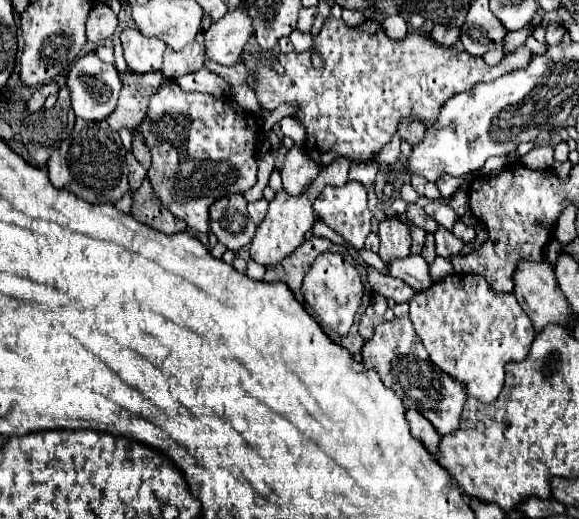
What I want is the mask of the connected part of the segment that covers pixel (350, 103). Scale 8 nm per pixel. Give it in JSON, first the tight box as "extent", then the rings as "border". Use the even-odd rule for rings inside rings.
{"extent":[255,17,533,163],"border":[[[327,17],[323,29],[317,37],[313,37],[313,47],[305,53],[281,53],[281,65],[285,67],[283,75],[277,75],[273,67],[257,63],[255,67],[255,95],[261,109],[277,109],[283,103],[289,103],[297,109],[293,115],[305,127],[305,147],[303,151],[319,161],[321,155],[327,157],[345,157],[353,163],[367,163],[377,157],[381,147],[385,147],[391,137],[397,133],[397,127],[403,117],[413,117],[423,121],[425,129],[435,125],[439,117],[439,109],[457,93],[473,89],[479,81],[495,81],[515,69],[525,69],[531,63],[533,53],[527,45],[521,45],[507,53],[497,65],[487,65],[483,57],[469,55],[465,51],[457,51],[455,47],[435,45],[431,37],[421,33],[407,33],[403,39],[391,39],[375,21],[365,21],[363,25],[349,27],[343,19]],[[319,55],[323,59],[323,67],[313,67],[311,57]]]}

